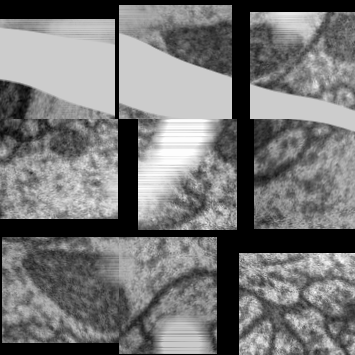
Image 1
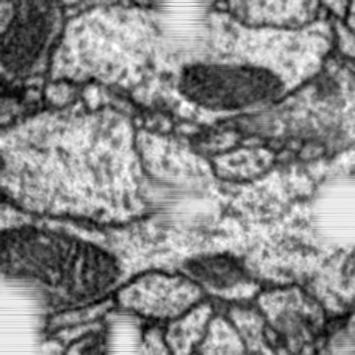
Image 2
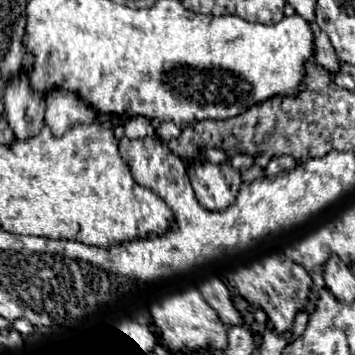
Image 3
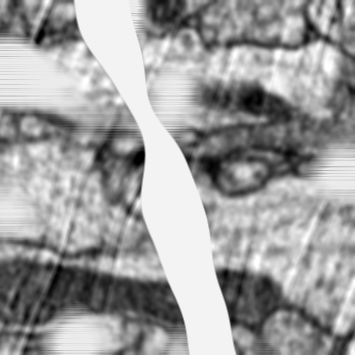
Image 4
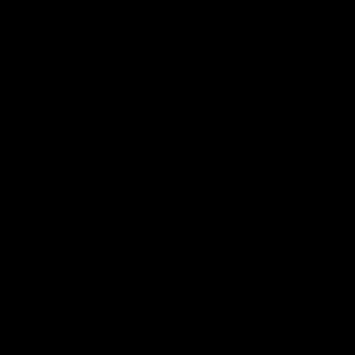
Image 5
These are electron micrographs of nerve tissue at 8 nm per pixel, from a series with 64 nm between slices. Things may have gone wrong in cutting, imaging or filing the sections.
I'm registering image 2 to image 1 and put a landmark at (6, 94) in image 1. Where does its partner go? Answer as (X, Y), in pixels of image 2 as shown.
(27, 27)

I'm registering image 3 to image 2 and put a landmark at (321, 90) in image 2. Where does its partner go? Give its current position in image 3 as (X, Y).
(291, 95)

